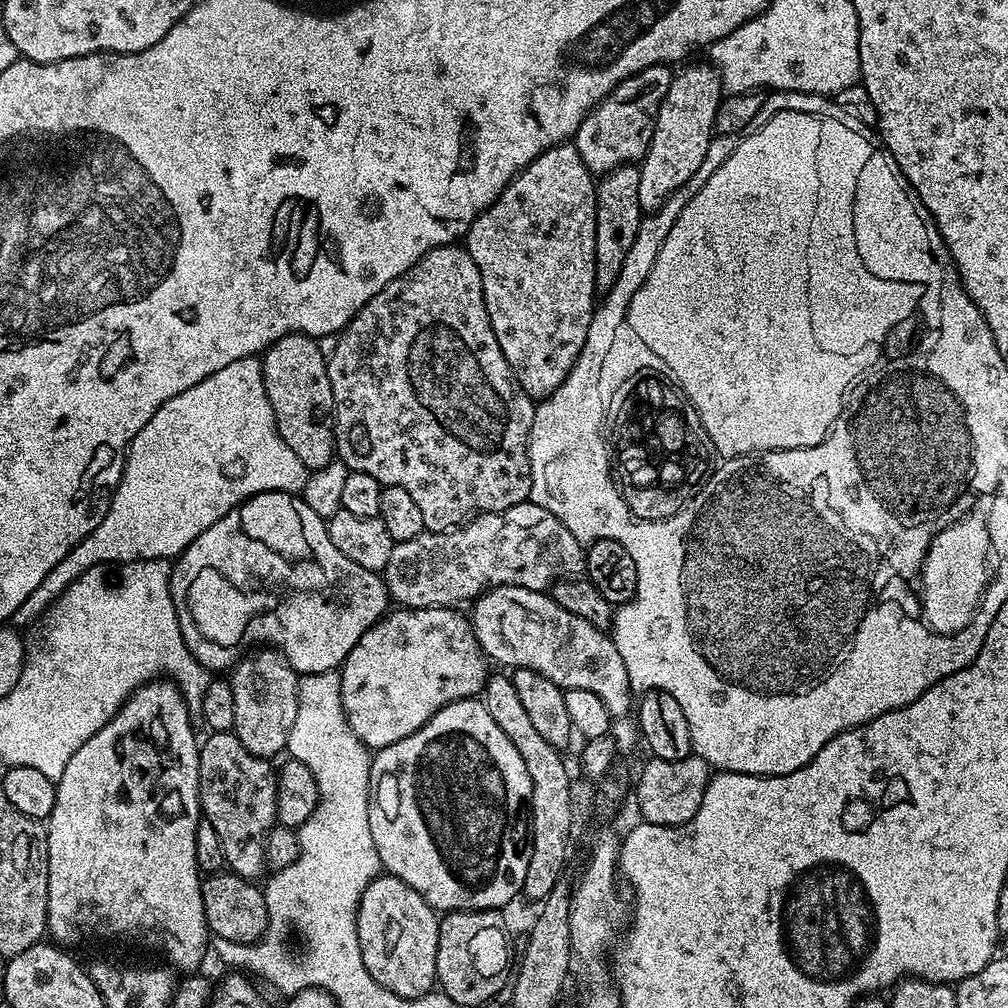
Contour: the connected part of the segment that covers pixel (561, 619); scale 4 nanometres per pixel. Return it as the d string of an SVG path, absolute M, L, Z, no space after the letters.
M513 584L489 588L476 597L471 608L472 632L489 661L497 660L508 670L538 670L538 674L565 690L590 690L606 702L606 710L614 718L626 715L631 708L633 711L634 693L626 674L626 662L622 662L618 646L605 629L590 626L578 614L570 614L551 595Z

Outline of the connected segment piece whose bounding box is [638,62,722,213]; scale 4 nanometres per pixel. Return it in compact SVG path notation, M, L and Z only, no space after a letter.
M708 62L691 64L673 75L670 90L666 90L666 98L662 99L658 110L649 148L638 164L638 202L645 213L660 208L662 202L666 202L666 198L670 198L670 194L674 194L674 190L698 170L698 165L708 159L706 146L712 141L722 99L720 73Z

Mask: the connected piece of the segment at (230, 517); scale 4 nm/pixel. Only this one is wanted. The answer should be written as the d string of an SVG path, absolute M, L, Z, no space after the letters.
M263 492L252 496L234 510L230 510L230 514L226 514L218 522L214 522L214 526L202 530L202 534L198 534L198 538L194 538L194 542L190 542L190 546L186 546L184 553L175 557L170 568L168 589L176 607L182 638L186 638L186 646L194 654L194 658L198 658L198 662L202 666L206 666L209 673L212 674L223 673L220 672L223 668L228 670L239 664L242 659L240 648L252 650L257 646L267 646L269 649L279 650L288 665L297 674L309 676L319 672L331 672L339 669L350 654L350 650L354 650L358 638L362 638L365 630L378 623L390 608L390 597L388 588L384 585L383 575L366 570L366 566L358 566L358 562L350 562L350 558L346 558L346 554L342 554L342 550L338 550L338 546L334 546L328 533L325 517L315 513L307 505L303 495L291 492Z

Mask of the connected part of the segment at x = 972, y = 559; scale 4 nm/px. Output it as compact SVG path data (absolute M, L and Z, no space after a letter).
M973 510L960 520L955 520L946 533L948 539L948 552L930 550L924 556L924 564L919 575L924 576L924 613L922 619L933 632L949 636L962 630L972 621L972 615L980 607L984 592L988 589L990 579L990 553L992 552L992 532L988 529L987 519L979 516L979 511Z

